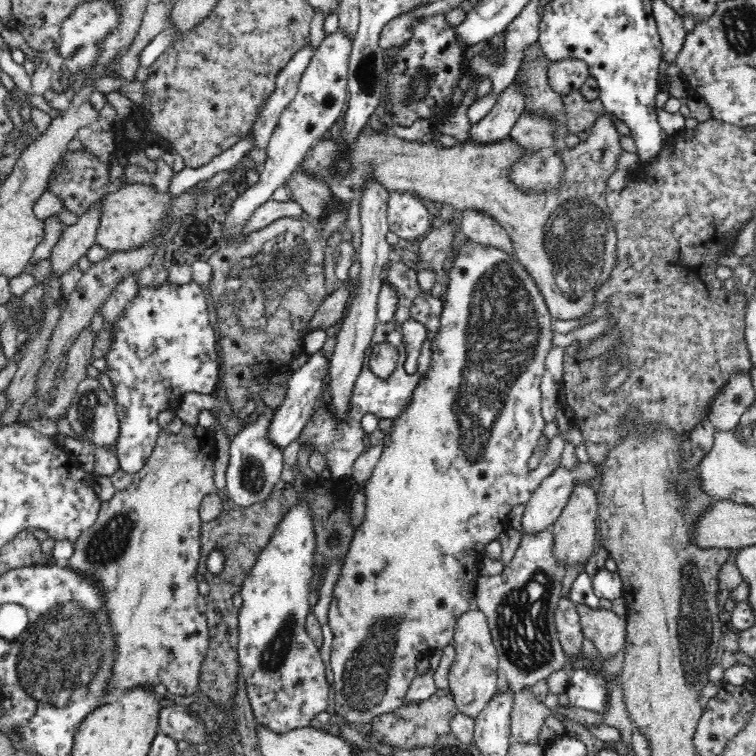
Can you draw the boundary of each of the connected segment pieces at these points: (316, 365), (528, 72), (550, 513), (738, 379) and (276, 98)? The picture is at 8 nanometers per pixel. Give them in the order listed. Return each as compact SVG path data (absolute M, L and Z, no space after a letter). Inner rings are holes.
M318 350L314 354L308 356L304 364L300 368L293 370L292 376L286 385L286 396L282 400L282 404L276 410L273 416L272 427L269 428L272 439L277 441L283 449L285 449L292 440L298 438L298 434L302 428L306 426L310 414L314 410L314 404L318 402L318 396L322 392L322 384L324 384L324 376L330 372L330 364L328 358L324 356L324 352Z
M539 41L524 48L522 62L516 72L516 87L524 97L527 110L543 110L557 120L555 135L563 143L568 136L567 116L564 112L563 97L550 86L547 70L550 60L542 50Z
M587 462L572 471L560 466L547 476L526 503L522 518L523 536L535 535L551 528L567 504L571 485L576 480L592 481L598 476L597 470L595 464Z
M733 371L730 379L714 396L709 419L715 428L735 428L740 417L755 402L751 371Z
M308 40L308 44L292 55L286 66L278 72L274 90L270 96L266 96L266 100L258 108L258 114L254 116L254 122L250 124L250 130L244 135L244 139L248 139L254 148L267 149L281 114L297 95L301 76L310 64L313 54L314 50Z

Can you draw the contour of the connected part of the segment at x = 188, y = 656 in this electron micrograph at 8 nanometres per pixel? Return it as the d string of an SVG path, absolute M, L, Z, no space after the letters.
M183 424L178 434L168 434L164 429L159 429L156 436L154 450L152 450L146 464L138 471L132 473L133 480L131 485L124 490L117 490L115 495L103 502L101 511L98 513L97 522L93 524L90 530L84 532L73 546L73 555L67 560L67 565L77 568L78 572L94 573L101 584L104 584L105 592L108 592L106 601L108 601L109 619L113 624L113 631L117 633L117 656L116 663L113 664L113 675L110 677L116 690L112 694L127 690L129 688L142 686L155 686L162 684L166 686L168 692L176 695L197 694L198 676L206 650L209 645L209 628L207 625L207 598L198 591L198 581L195 579L196 566L200 554L200 526L203 523L200 520L199 509L202 498L210 493L219 493L214 485L214 461L212 457L212 442L215 442L211 430L202 430L201 426L187 426Z

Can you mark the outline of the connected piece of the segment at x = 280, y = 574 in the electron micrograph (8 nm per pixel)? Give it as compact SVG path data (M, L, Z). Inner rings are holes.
M300 499L298 506L281 520L240 592L243 604L238 610L237 653L241 674L258 727L275 735L309 726L317 714L328 707L330 687L326 666L305 627L306 616L312 609L308 603L311 557L314 556L310 515L306 501L302 503Z

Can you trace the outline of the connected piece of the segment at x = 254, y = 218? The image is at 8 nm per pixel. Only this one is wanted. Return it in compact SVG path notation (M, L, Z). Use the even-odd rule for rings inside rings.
M272 198L255 208L254 214L247 220L243 236L254 230L262 230L278 219L300 217L304 212L301 204L291 198L288 202L276 202Z

